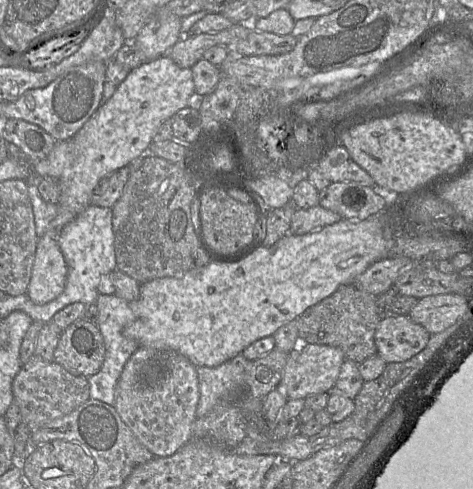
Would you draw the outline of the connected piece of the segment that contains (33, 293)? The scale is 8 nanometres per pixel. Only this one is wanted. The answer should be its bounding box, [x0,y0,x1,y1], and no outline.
[26,235,67,305]

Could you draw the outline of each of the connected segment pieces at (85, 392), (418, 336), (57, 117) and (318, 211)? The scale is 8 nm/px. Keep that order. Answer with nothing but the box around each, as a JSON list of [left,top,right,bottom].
[[12,355,90,431],[374,312,430,363],[4,62,106,141],[288,205,342,235]]

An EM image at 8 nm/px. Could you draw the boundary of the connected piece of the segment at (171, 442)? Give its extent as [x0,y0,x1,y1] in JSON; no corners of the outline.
[113,346,199,457]

